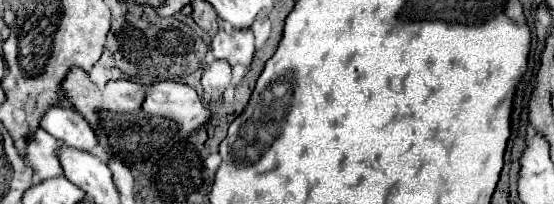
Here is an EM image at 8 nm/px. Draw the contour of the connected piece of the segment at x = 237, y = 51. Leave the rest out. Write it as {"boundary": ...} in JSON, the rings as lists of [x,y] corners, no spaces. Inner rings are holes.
{"boundary":[[[219,30],[211,40],[213,58],[223,58],[231,66],[243,64],[249,68],[253,60],[253,32],[251,30]]]}

